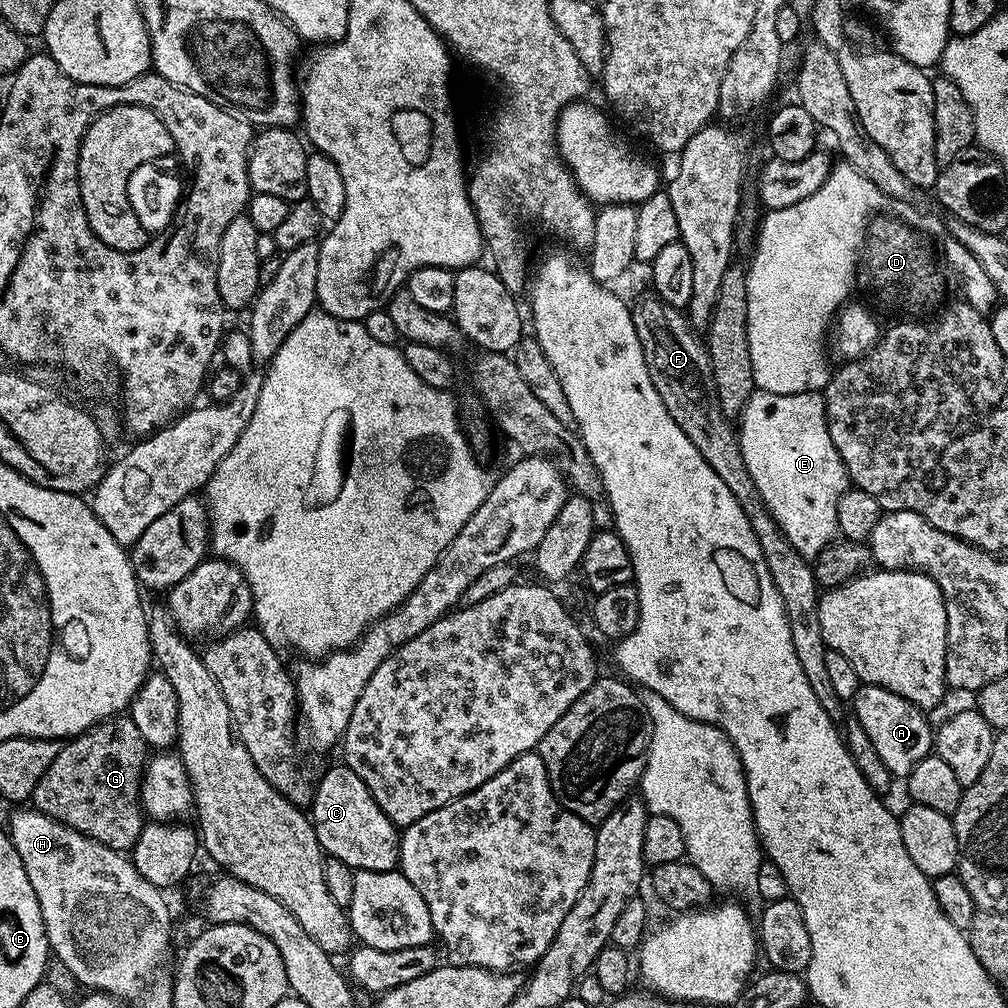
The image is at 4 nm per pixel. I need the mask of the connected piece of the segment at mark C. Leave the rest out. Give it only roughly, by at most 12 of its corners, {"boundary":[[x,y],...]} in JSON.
{"boundary":[[337,764],[314,784],[320,848],[393,871],[401,833],[366,782]]}

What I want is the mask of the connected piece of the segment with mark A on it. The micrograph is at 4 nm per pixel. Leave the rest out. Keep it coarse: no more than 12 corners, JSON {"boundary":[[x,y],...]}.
{"boundary":[[861,683],[850,708],[893,777],[933,751],[918,706]]}

